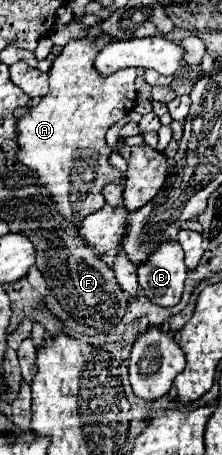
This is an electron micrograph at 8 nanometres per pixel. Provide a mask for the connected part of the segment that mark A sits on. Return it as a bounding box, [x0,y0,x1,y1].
[17,36,137,224]

